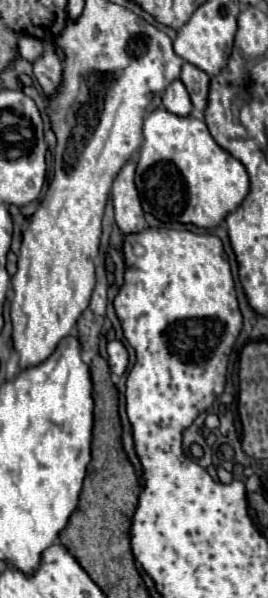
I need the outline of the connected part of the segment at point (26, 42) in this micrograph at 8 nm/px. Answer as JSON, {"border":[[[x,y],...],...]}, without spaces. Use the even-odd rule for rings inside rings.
{"border":[[[18,33],[18,53],[20,53],[20,57],[24,57],[32,63],[34,59],[38,59],[42,55],[42,51],[44,51],[44,47],[42,47],[40,39],[36,39],[32,35]]]}

